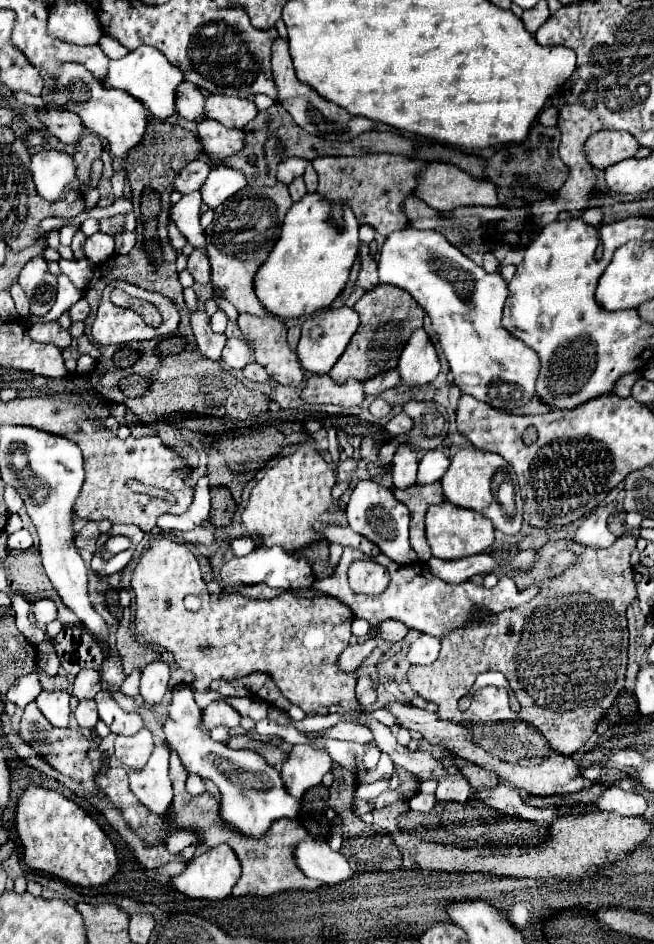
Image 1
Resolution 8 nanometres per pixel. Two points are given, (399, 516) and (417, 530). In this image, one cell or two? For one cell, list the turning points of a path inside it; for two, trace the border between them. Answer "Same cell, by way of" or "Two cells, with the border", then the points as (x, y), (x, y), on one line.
Two cells, with the border (393, 490), (393, 495), (403, 505), (406, 505), (410, 511), (409, 541), (417, 554), (418, 560)

